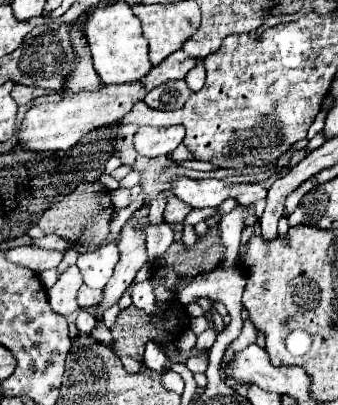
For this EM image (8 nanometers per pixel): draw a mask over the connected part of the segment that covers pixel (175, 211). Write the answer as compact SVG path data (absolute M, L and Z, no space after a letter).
M170 195L166 211L164 211L164 217L168 219L168 223L182 223L190 211L192 211L190 205L180 201L176 195Z

